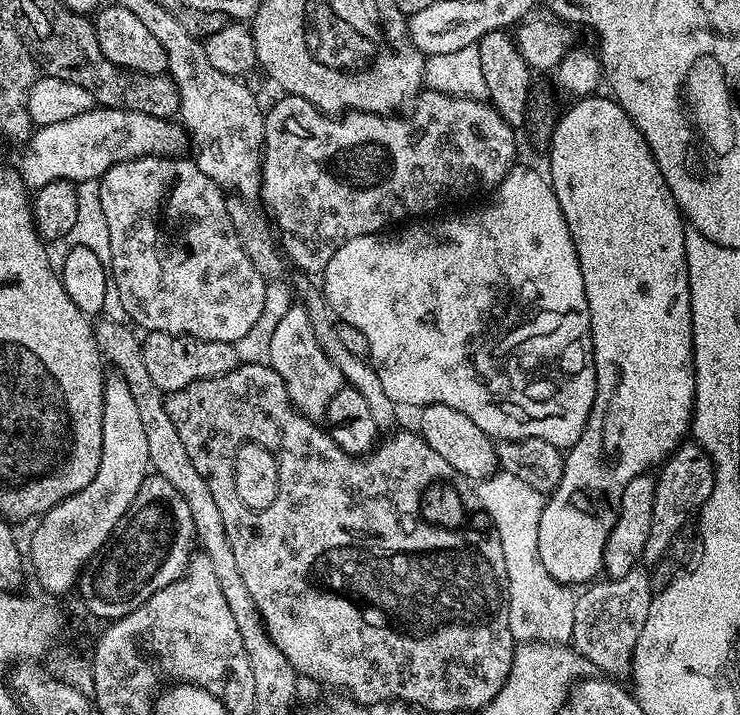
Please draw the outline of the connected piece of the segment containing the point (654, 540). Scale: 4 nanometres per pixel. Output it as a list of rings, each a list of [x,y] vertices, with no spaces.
[[[684,442],[664,461],[659,472],[660,476],[655,477],[654,515],[650,518],[650,535],[646,538],[642,557],[643,563],[648,566],[659,564],[669,555],[671,548],[668,547],[683,530],[688,516],[695,517],[706,502],[706,498],[710,498],[710,490],[714,490],[716,468],[700,444]]]

